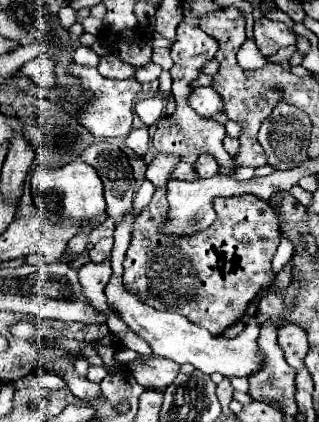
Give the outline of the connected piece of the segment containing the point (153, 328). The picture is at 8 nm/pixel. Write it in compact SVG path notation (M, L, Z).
M150 181L142 183L142 187L138 189L136 197L134 197L134 205L132 205L132 211L128 215L124 215L124 219L120 221L120 225L116 225L114 231L114 249L112 249L112 255L114 255L114 275L106 287L106 299L110 305L114 305L118 311L120 311L120 319L132 329L136 331L154 351L154 355L160 355L160 357L166 357L166 359L172 359L180 365L184 363L190 363L194 365L198 371L206 373L206 375L212 375L212 373L220 373L224 377L250 377L254 375L254 371L258 371L262 367L262 351L258 347L258 333L260 329L256 327L256 317L250 319L248 327L232 337L232 339L226 339L224 335L210 335L208 331L204 331L202 327L190 323L188 319L184 319L182 315L178 313L164 313L164 311L156 311L152 307L148 307L146 303L142 303L136 295L128 293L122 285L122 261L124 261L124 255L129 247L132 233L132 219L150 203L154 195L154 185Z

